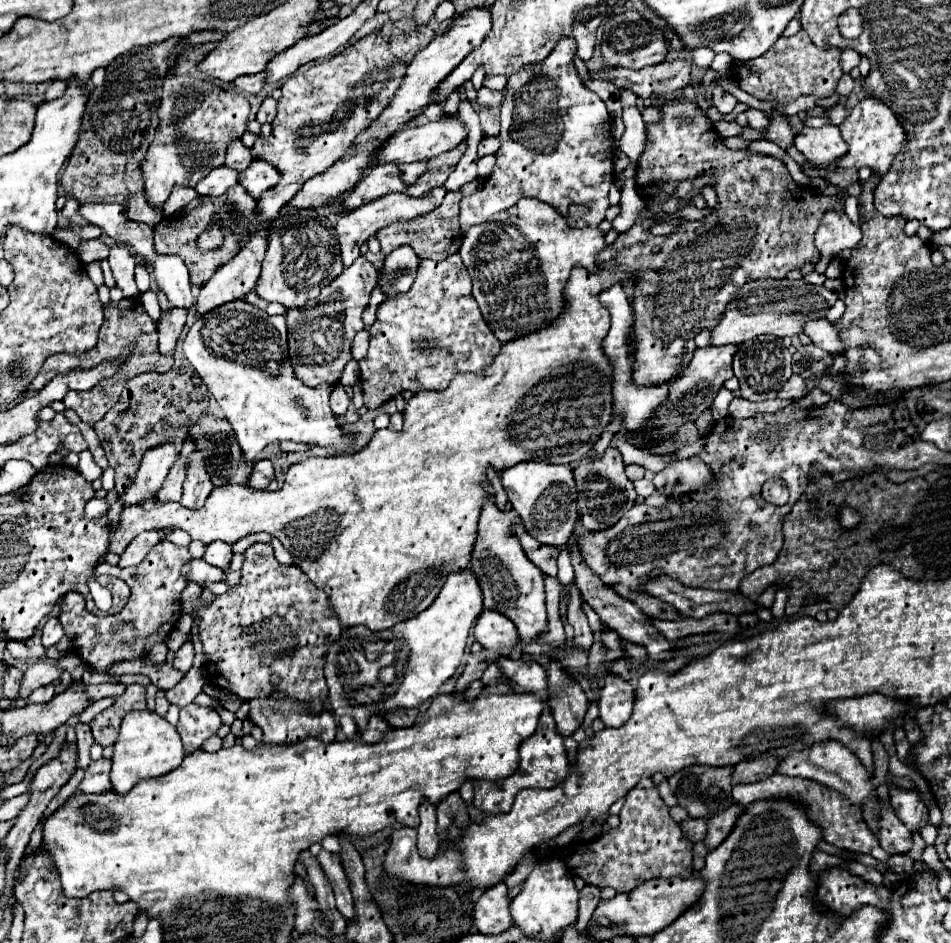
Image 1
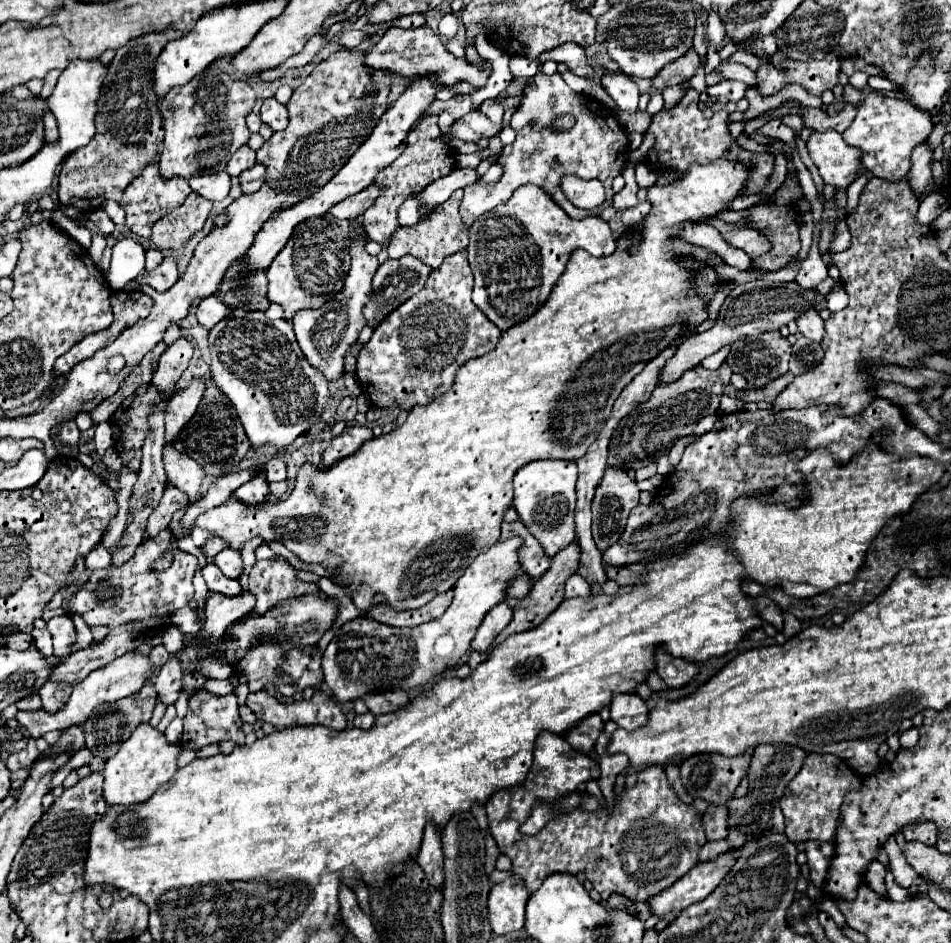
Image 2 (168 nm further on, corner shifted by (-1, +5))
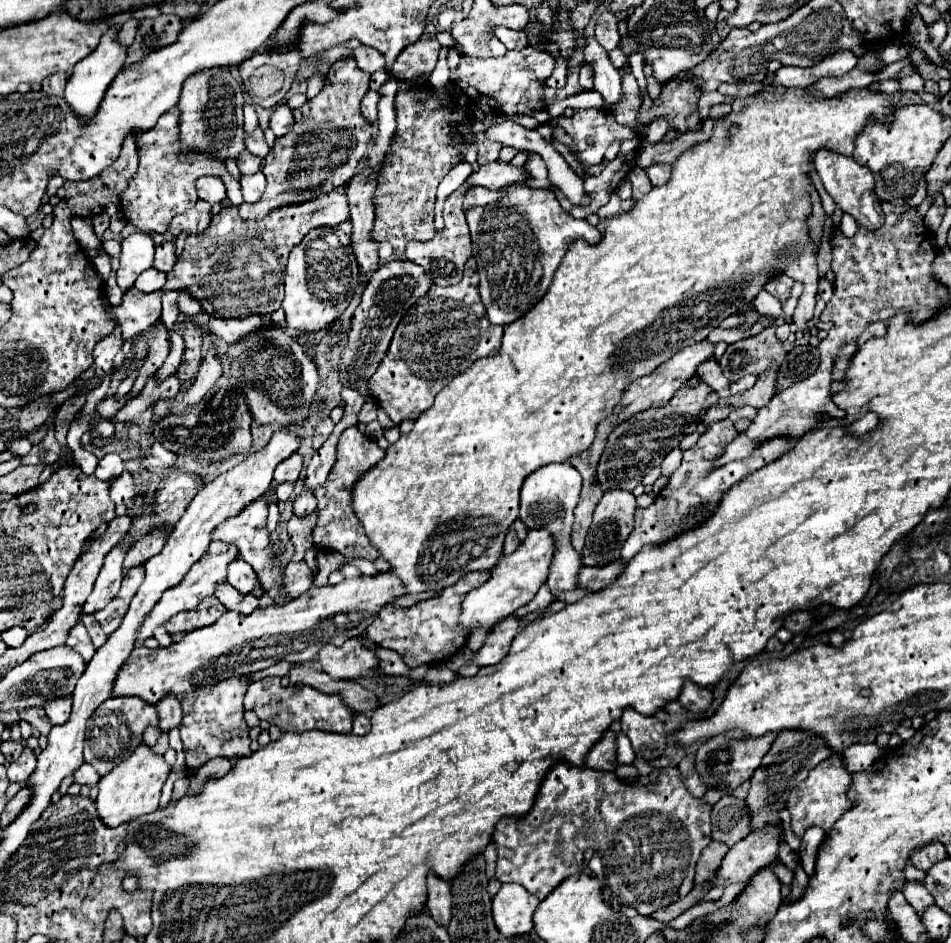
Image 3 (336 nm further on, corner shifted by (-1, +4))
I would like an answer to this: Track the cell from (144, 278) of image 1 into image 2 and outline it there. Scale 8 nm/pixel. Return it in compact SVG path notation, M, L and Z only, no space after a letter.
M147 249L147 253L145 253L145 269L147 269L147 271L155 269L161 261L163 261L163 253L161 253L161 251L157 251L157 249Z

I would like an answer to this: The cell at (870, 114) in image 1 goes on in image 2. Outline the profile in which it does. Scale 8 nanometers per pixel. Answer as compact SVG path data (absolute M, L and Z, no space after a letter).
M871 91L859 105L857 117L853 119L851 127L845 129L843 139L849 145L859 147L863 151L861 163L875 177L881 177L887 181L901 181L907 177L909 155L913 147L925 141L931 135L931 129L933 129L933 121L929 113L917 109L909 101L891 99L887 95L881 95L879 91Z

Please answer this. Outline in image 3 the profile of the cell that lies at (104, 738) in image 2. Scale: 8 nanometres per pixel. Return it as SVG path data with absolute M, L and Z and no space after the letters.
M117 696L105 700L93 716L87 720L85 732L85 762L91 764L101 776L109 774L119 762L127 760L131 752L143 742L143 730L147 726L157 726L157 710L137 696Z

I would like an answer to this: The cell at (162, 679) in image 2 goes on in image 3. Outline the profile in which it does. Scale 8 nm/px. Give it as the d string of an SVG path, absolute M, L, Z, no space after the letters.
M165 696L165 700L161 700L161 704L157 704L157 712L159 712L159 730L169 732L177 726L181 726L181 704L175 696Z

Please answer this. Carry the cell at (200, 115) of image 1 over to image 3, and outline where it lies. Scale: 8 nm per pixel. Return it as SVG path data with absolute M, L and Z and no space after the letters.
M229 66L207 68L191 74L179 98L181 108L181 146L185 154L205 152L221 160L239 156L243 144L243 90L237 80L229 74Z

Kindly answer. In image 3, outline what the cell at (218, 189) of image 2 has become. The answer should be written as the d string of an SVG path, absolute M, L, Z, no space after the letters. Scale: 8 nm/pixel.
M203 176L197 180L197 194L209 204L219 204L225 200L225 186L215 176Z

